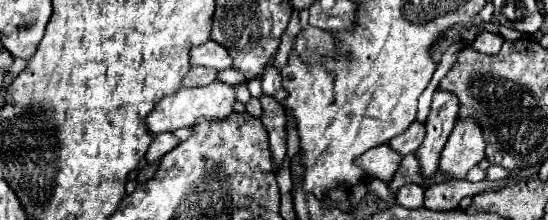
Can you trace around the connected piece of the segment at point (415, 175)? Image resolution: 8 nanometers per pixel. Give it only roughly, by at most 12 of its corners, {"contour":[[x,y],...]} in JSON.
{"contour":[[416,154],[402,158],[398,172],[388,184],[396,192],[404,184],[432,184],[450,180],[440,168],[424,176]]}

